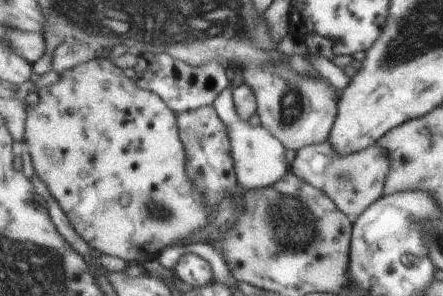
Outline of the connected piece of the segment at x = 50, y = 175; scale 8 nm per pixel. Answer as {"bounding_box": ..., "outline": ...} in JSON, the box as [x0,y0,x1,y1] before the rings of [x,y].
{"bounding_box":[23,58,217,264],"outline":[[[94,58],[78,65],[75,69],[66,69],[60,72],[58,81],[52,85],[39,89],[38,103],[32,103],[26,110],[26,120],[23,135],[28,155],[33,169],[40,179],[47,183],[48,191],[56,199],[62,211],[66,213],[69,223],[74,228],[80,239],[87,243],[90,248],[97,249],[102,254],[145,264],[148,260],[158,257],[166,247],[172,247],[180,241],[192,239],[196,233],[204,231],[214,221],[217,207],[206,203],[204,194],[194,187],[194,181],[188,175],[187,149],[184,149],[183,140],[179,134],[179,118],[175,110],[164,101],[160,94],[144,89],[137,84],[136,78],[128,78],[124,75],[124,69],[112,60],[106,58]]]}

